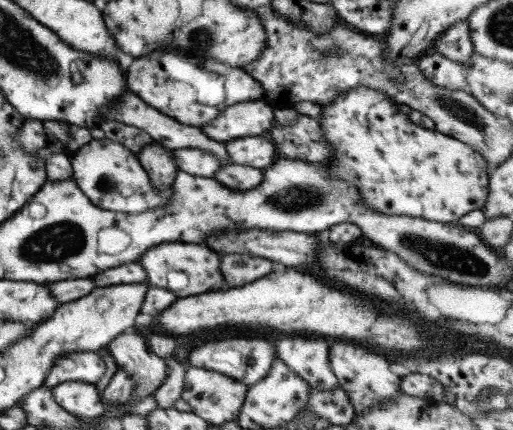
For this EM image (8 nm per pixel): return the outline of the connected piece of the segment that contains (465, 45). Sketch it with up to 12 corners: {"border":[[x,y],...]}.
{"border":[[467,20],[444,31],[432,51],[462,64],[473,53]]}

